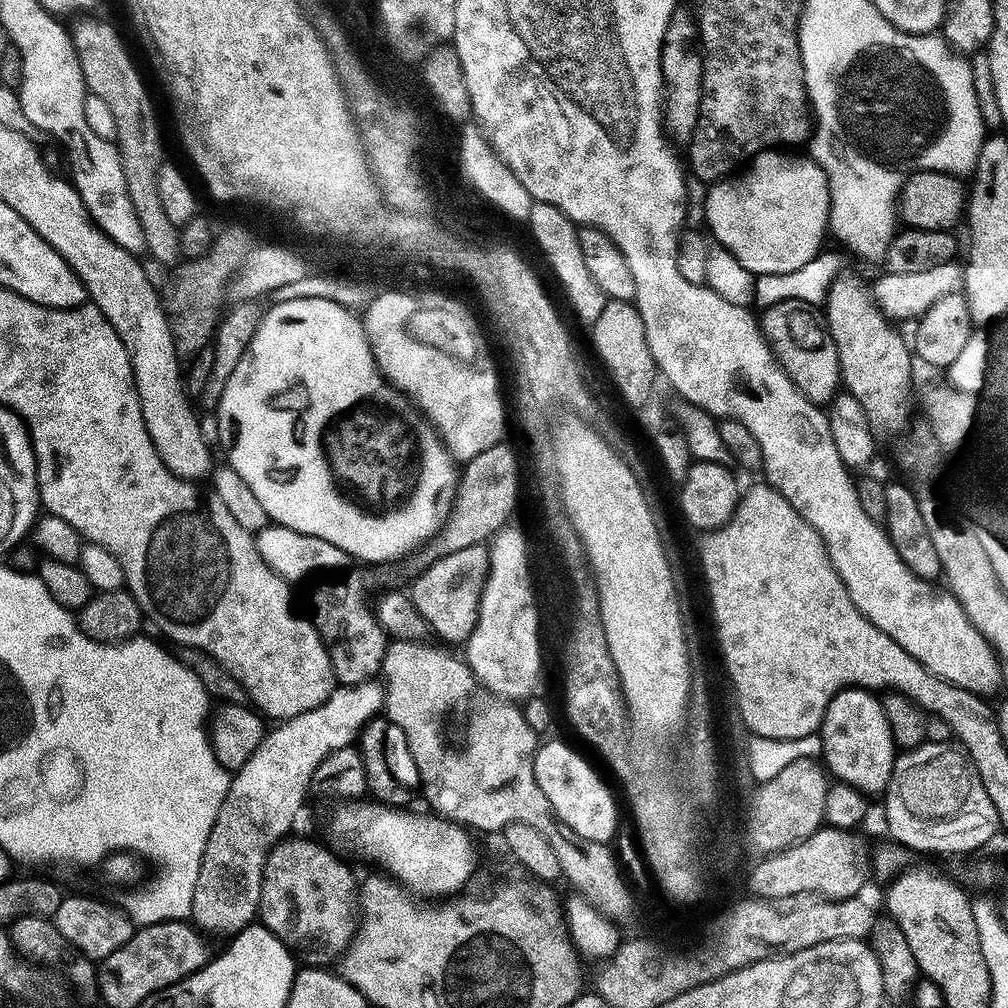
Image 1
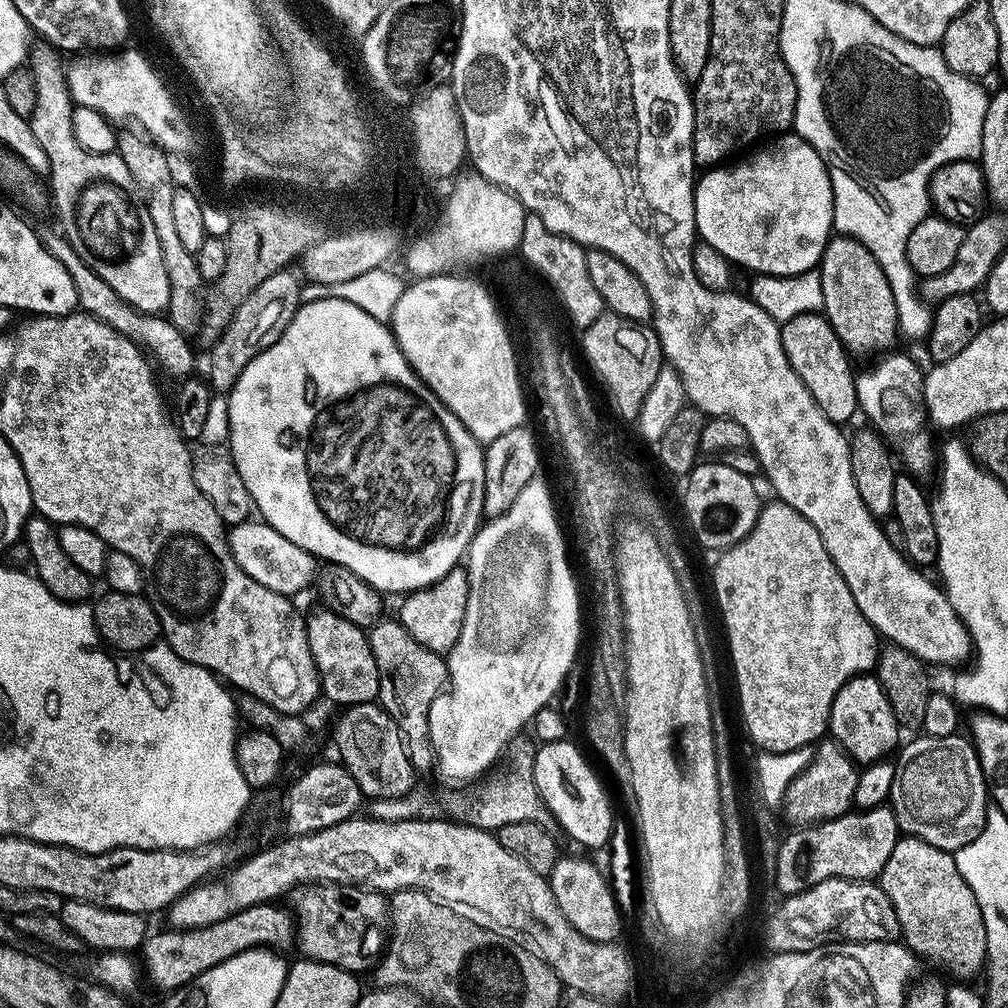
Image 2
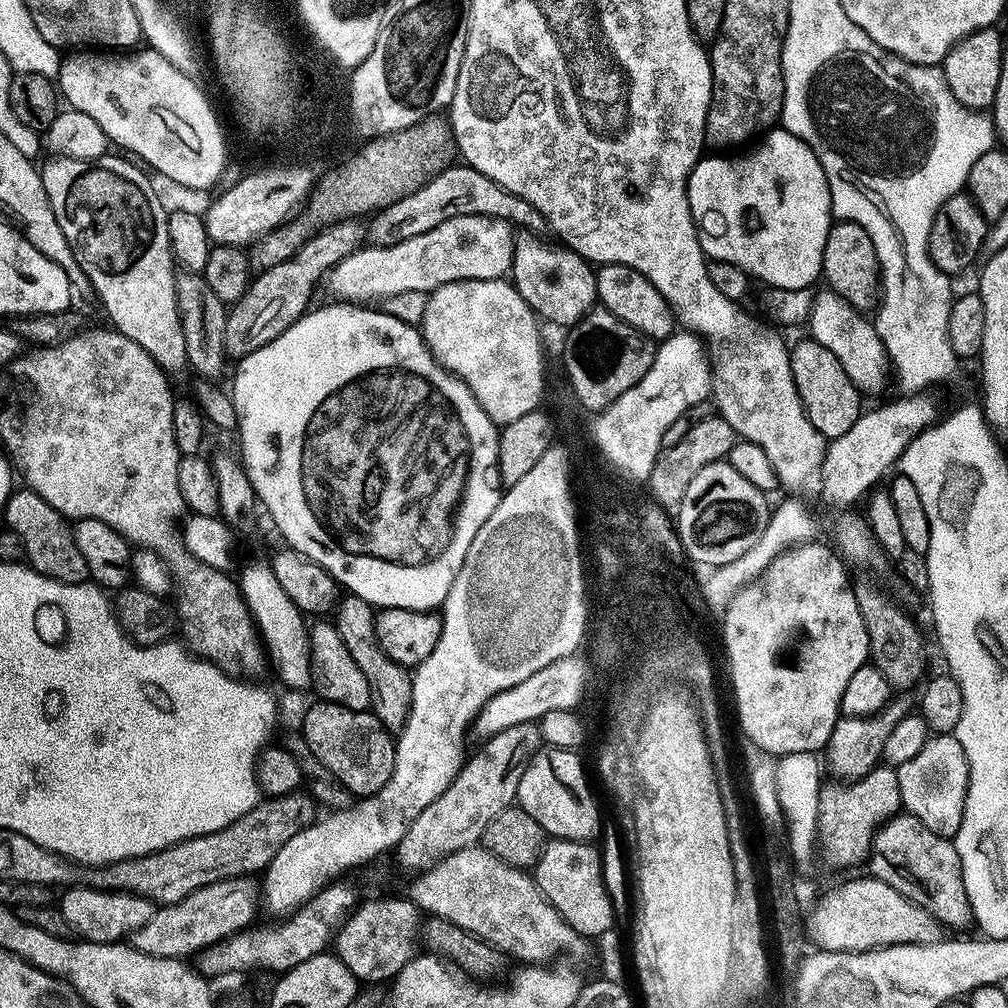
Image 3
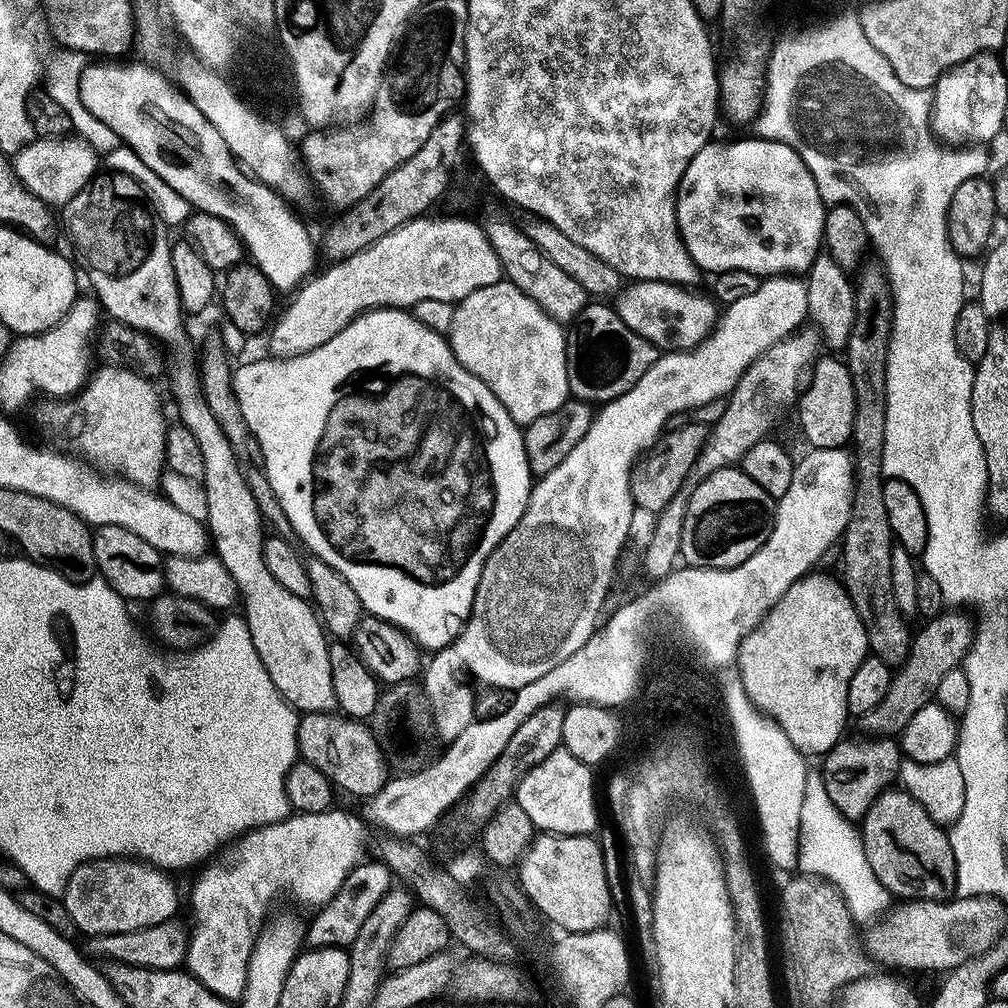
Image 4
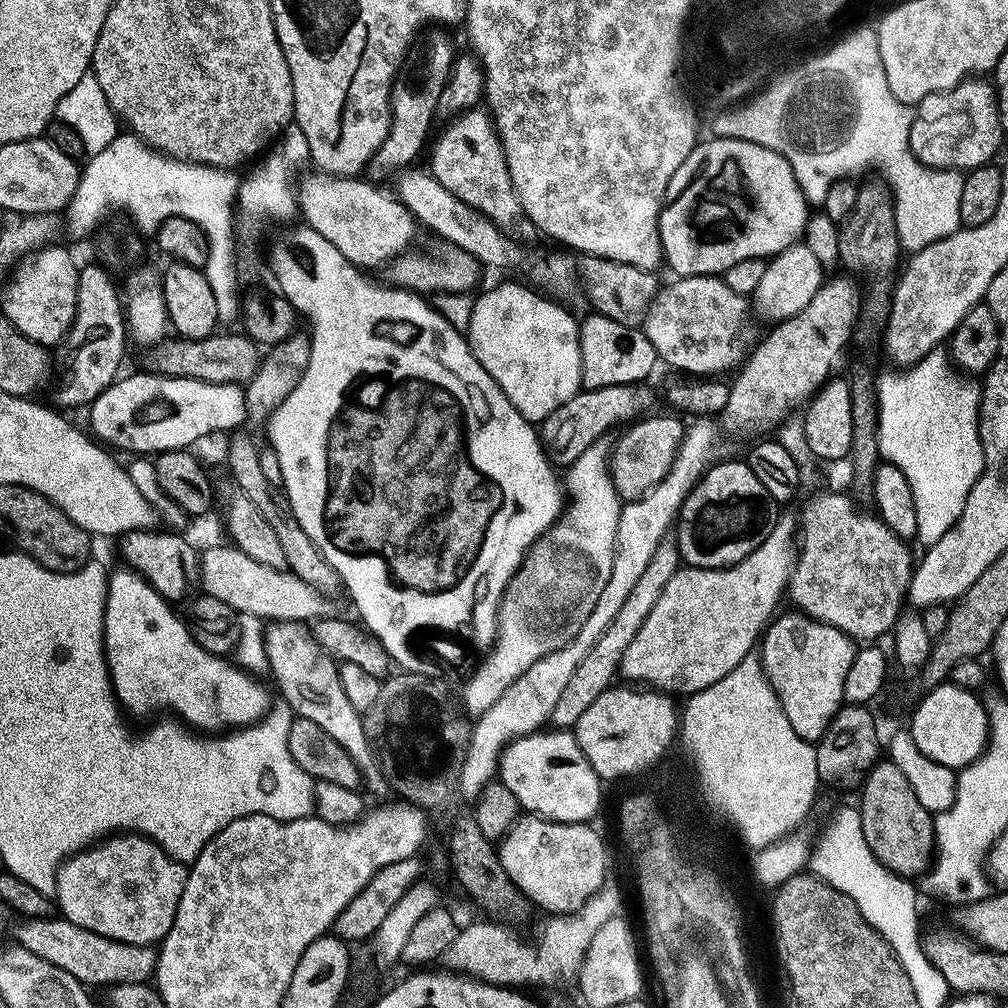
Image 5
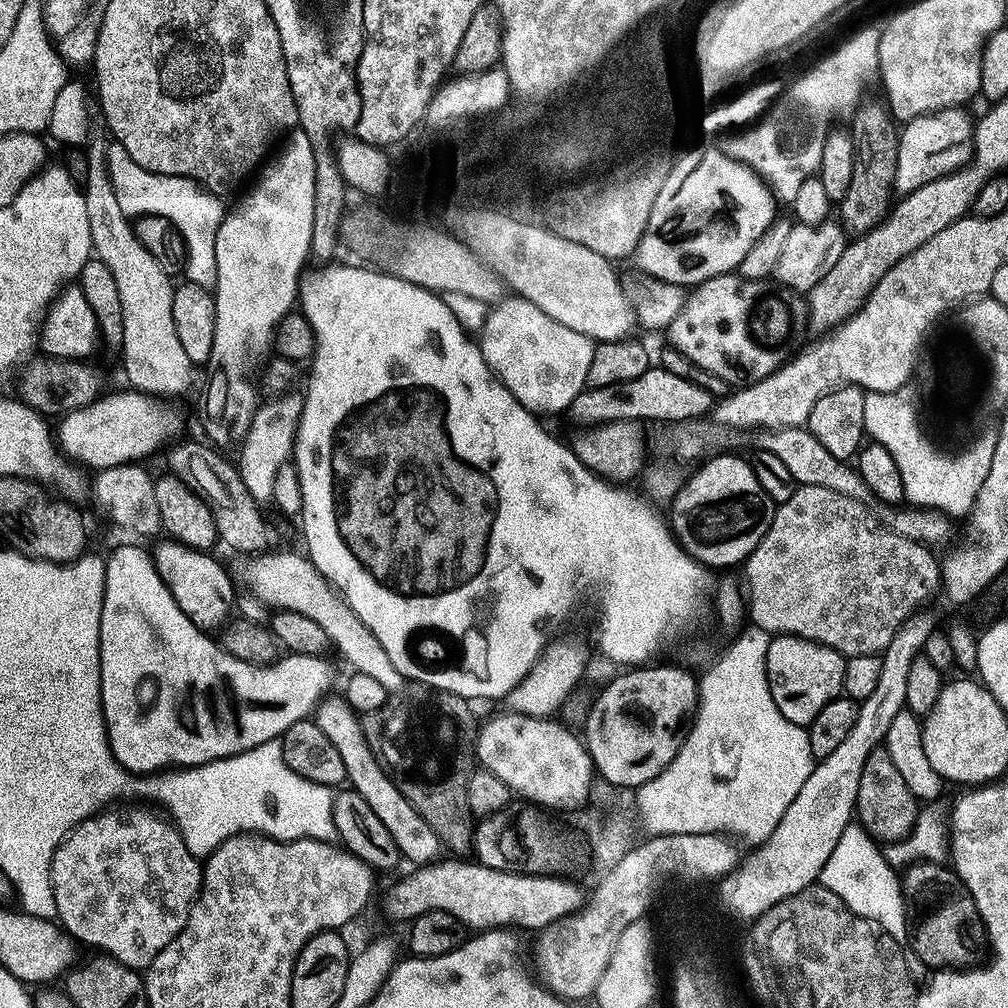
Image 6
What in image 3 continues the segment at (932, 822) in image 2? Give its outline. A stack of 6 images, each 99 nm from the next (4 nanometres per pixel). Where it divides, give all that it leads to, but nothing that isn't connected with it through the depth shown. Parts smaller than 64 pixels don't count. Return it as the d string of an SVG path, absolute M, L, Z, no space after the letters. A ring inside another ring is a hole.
M933 735L924 743L922 750L910 758L910 762L898 765L896 777L903 811L918 818L926 830L934 830L934 834L939 836L955 837L962 822L968 790L966 754L955 735Z

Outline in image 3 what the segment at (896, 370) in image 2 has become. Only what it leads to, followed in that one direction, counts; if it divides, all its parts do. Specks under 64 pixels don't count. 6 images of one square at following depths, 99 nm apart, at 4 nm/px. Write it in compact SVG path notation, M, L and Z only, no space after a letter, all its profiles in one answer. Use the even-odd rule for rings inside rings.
M831 290L817 291L812 297L811 315L806 321L811 339L817 340L838 362L842 362L842 370L850 374L854 386L862 394L880 392L890 384L890 361L888 351L884 348L882 338L876 333L876 325L868 320L863 311L846 302L838 293Z

